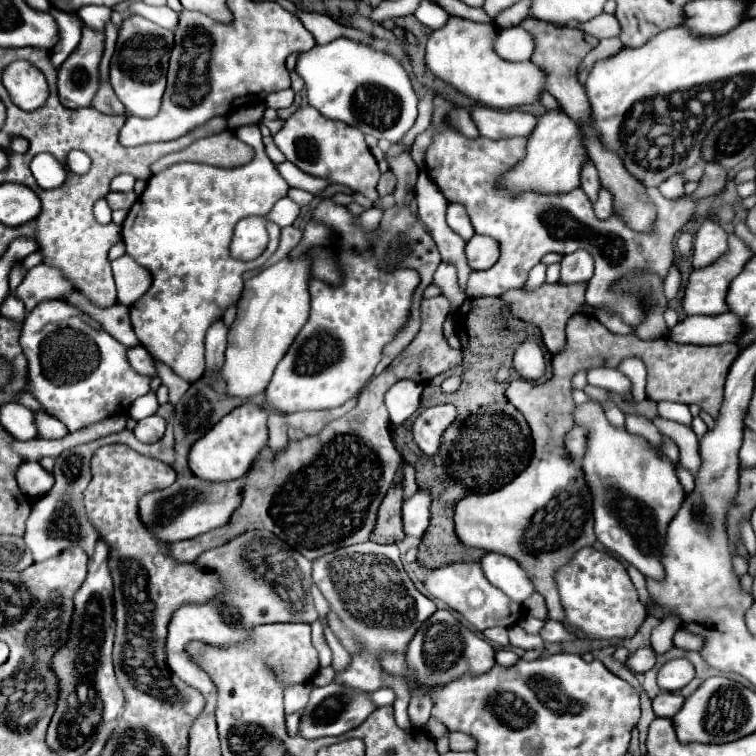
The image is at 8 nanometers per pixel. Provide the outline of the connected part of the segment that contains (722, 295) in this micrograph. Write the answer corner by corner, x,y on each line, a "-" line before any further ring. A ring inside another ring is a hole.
730,234
730,240
728,242
730,242
730,250
714,266
706,266
706,270
692,270
690,280
688,280
688,286
684,290
684,298
682,298
682,306
684,306
684,312
688,316
692,316
692,314
718,316
718,314
728,312
726,294
728,294
730,282
744,270
746,262
754,256
754,252
736,234
-
710,308
714,308
714,310
710,310

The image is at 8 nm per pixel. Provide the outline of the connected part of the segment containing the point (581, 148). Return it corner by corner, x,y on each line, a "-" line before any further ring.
548,110
538,118
534,132
528,138
528,154
526,158
508,174
502,176
502,186
512,192
540,190
548,192
568,192
580,186
580,172
588,158
586,144
582,138
582,130
564,110

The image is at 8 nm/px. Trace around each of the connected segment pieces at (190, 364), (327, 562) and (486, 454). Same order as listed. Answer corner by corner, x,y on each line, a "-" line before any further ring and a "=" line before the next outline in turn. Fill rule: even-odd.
258,124
240,126
234,130
234,134
238,140
254,148
256,156
252,162
244,166
236,166
236,168
216,168
216,166
188,164
188,162
172,164
148,180
146,190
130,208
122,224
122,242
126,246
126,252
140,266
148,268
154,278
150,290
130,306
132,328
140,344
148,350
148,354
154,360
170,366
176,376
184,378
190,384
202,378
204,368
206,368
204,366
204,334
208,326
216,318
220,318
230,304
234,304
240,298
242,274
246,270
260,268
278,248
278,226
268,224
270,242
264,254
250,262
234,260
230,256
230,242
232,242
234,226
238,224
238,220
246,216
258,216
258,214
266,216
276,204
276,200
284,198
288,192
288,184
284,182
284,178
280,178
280,174
274,168
274,162
264,152
=
364,542
354,544
346,548
338,548
336,552
324,554
316,560
312,560
312,578
324,598
328,600
330,608
354,630
354,638
366,646
358,658
352,658
352,664
346,672
336,674
336,682
346,682
346,686
354,686
358,690
376,692
384,686
392,688
396,692
394,702
394,718
396,724
404,730
410,730
412,724
408,720
408,702
410,696
406,694
406,686
398,682
398,678
390,678
388,674
382,674
382,668
378,662
374,662
374,654
378,650
402,650
406,652
406,646
410,638
416,634
418,626
436,610
436,604
420,594
414,586
414,582
408,578
408,574
402,568
400,552
396,544
376,544
376,542
=
495,297
468,298
458,310
458,318
454,314
454,320
468,322
466,362
470,364
466,364
466,374
464,374
466,380
456,394
448,396
442,394
442,382
448,376
463,373
464,368
458,366
439,374
424,386
422,402
420,402
420,408
430,408
436,404
454,404
458,408
458,418
446,430
440,452
436,456
423,456
413,441
412,433
402,433
402,425
391,428
392,440
403,460
416,466
418,488
428,488
434,496
430,526
418,548
420,550
418,562
426,568
440,568
452,562
470,562
482,558
482,550
466,548
458,540
454,532
454,506
466,494
478,494
478,492
488,494
492,490
506,486
528,466
532,458
530,428
524,416
516,408
508,406
508,400
504,396
504,384
498,382
507,383
509,376
520,378
512,368
514,352
528,334
534,334
538,343
542,344
541,333
537,327
513,317
506,318
508,328
506,330
502,328
496,320
496,314
502,313
504,304
504,301
-
506,367
510,368
511,375
-
494,374
498,382
494,382

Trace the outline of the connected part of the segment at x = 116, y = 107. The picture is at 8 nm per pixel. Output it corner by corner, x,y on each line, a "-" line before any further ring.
102,82
98,94
92,102
92,108
98,108
102,114
128,114
124,104
116,98
116,94
108,82

